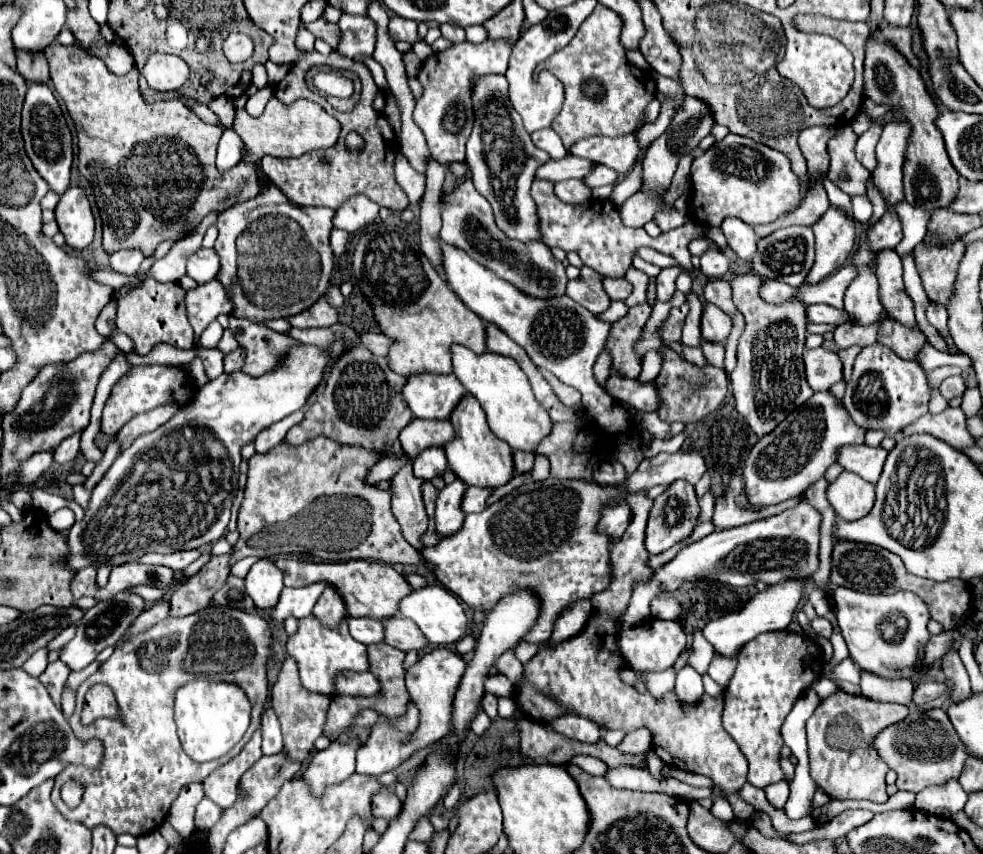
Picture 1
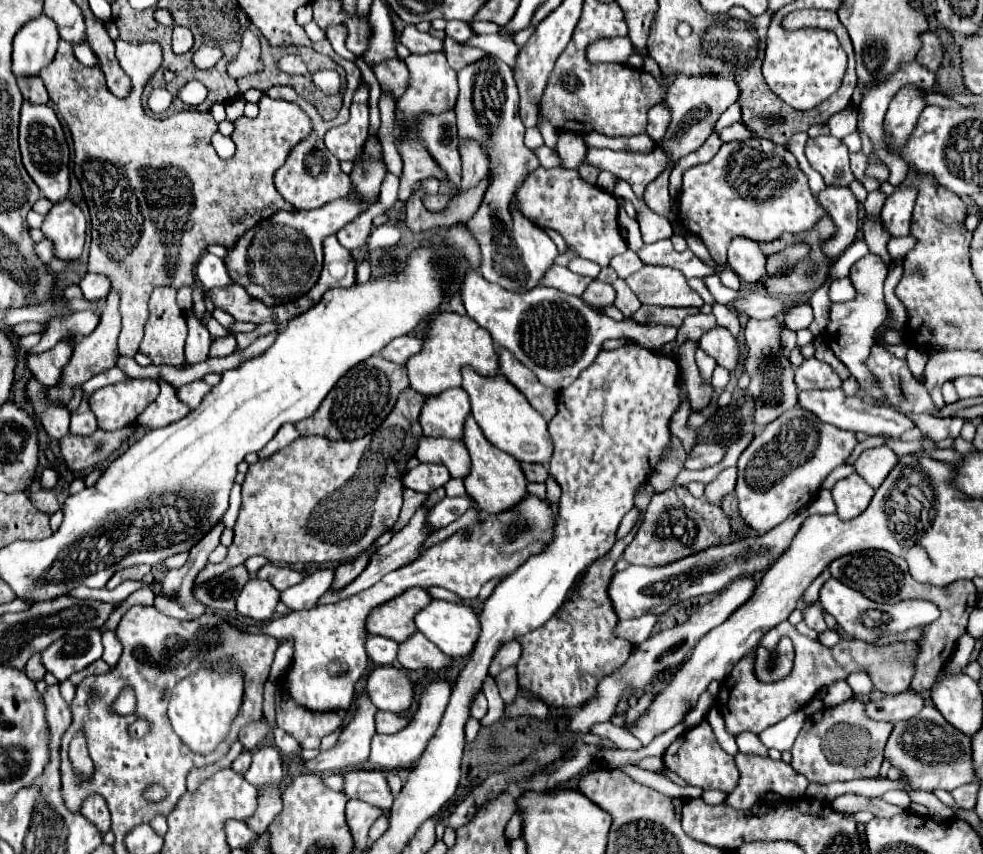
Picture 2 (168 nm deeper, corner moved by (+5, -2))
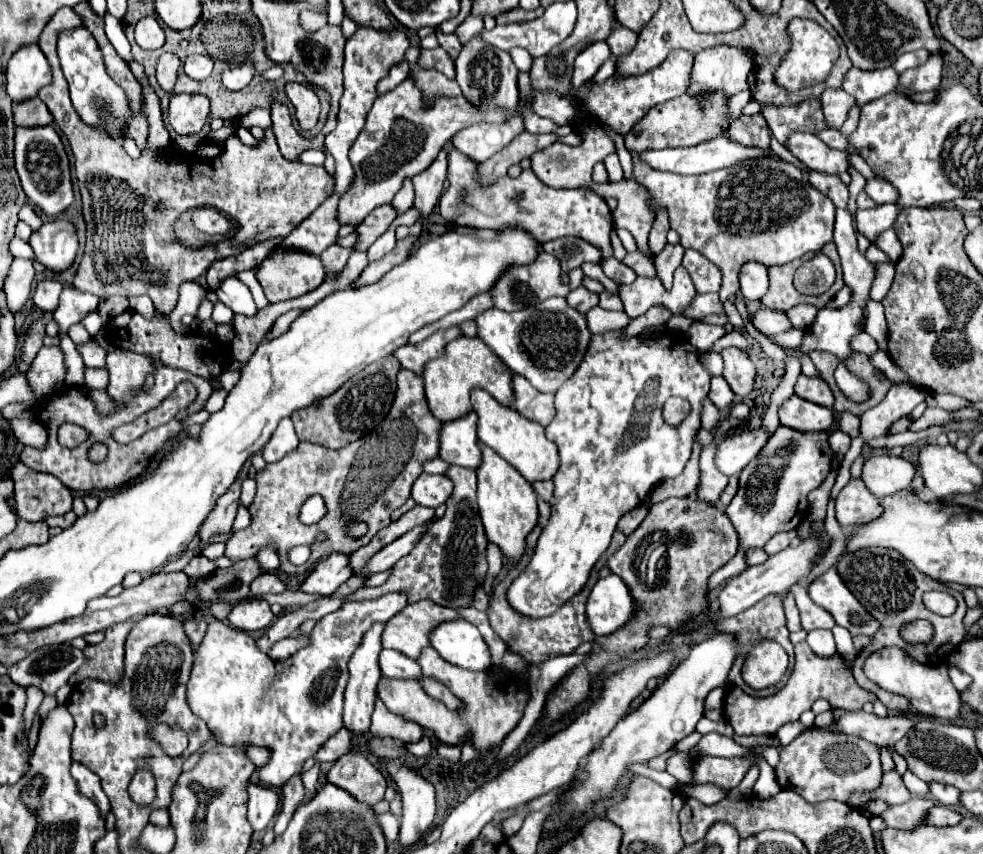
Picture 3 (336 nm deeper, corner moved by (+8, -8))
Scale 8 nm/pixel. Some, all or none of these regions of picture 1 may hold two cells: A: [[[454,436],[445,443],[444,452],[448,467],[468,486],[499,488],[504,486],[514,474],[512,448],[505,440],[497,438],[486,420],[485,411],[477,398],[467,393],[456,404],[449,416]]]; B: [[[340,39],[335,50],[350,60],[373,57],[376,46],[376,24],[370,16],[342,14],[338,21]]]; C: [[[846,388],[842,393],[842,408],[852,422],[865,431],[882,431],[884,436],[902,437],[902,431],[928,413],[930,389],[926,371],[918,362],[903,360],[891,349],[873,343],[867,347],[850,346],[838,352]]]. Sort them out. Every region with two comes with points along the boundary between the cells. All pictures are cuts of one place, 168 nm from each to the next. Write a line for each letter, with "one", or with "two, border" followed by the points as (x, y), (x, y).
A: one
B: one
C: two, border (864, 347), (854, 359), (847, 378)

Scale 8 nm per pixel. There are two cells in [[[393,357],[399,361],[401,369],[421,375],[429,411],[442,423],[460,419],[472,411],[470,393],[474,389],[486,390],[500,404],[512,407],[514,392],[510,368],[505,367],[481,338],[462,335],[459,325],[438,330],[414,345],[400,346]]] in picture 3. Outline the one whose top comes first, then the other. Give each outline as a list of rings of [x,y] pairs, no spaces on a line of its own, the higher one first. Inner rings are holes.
[[[459,325],[451,326],[449,329],[441,329],[429,335],[422,342],[400,346],[393,352],[393,357],[399,361],[401,369],[421,375],[426,362],[442,356],[445,345],[461,335]]]
[[[461,335],[451,340],[445,345],[442,356],[426,362],[421,377],[429,411],[442,423],[460,419],[460,416],[472,411],[470,393],[474,389],[486,390],[504,406],[512,407],[514,401],[510,368],[505,367],[501,359],[479,337]]]

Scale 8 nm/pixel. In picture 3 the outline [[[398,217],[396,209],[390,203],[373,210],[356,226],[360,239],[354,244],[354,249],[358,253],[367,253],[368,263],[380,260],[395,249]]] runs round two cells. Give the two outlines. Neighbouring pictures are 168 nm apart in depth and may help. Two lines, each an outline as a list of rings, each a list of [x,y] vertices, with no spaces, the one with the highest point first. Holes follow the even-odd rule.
[[[392,203],[373,210],[359,226],[356,226],[360,239],[354,244],[354,249],[358,253],[367,253],[371,244],[386,232],[392,223],[397,222],[398,217]]]
[[[394,222],[389,226],[388,230],[381,234],[373,244],[371,244],[370,248],[367,250],[367,261],[368,263],[376,262],[376,260],[380,260],[381,257],[391,252],[391,250],[395,249],[396,246],[396,238],[395,238],[395,229],[397,228],[398,223]]]

